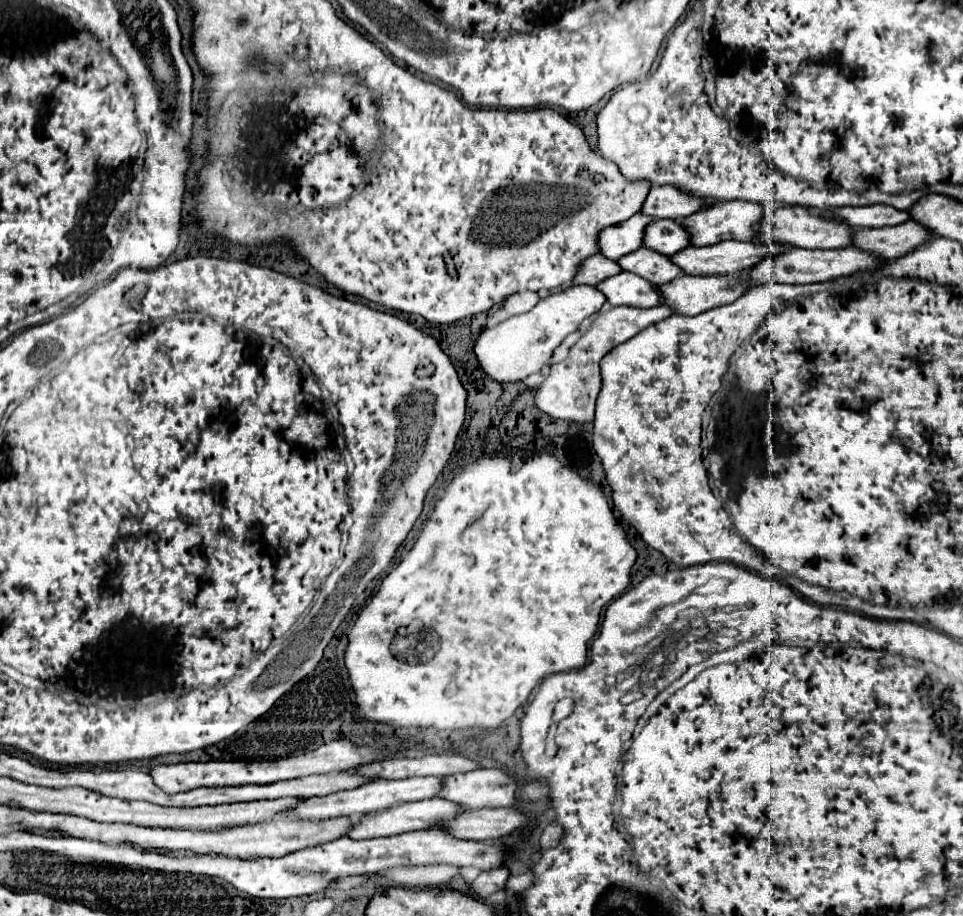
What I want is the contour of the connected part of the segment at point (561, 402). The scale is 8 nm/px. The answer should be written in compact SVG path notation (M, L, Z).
M667 305L651 307L651 309L637 309L637 307L613 307L611 311L603 311L593 321L591 329L571 347L569 357L561 363L551 365L551 371L543 385L537 389L535 403L541 411L545 411L551 417L563 419L563 421L575 421L575 423L591 423L593 411L595 411L595 399L601 391L601 371L599 361L605 353L609 353L613 347L625 343L627 339L635 337L645 327L663 321L673 315L673 309Z

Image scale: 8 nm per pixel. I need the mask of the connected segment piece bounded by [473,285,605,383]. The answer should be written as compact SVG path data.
M573 285L565 291L551 293L549 297L541 299L531 311L523 315L513 315L507 321L499 323L497 327L483 329L475 341L475 355L481 367L499 383L509 381L523 381L533 373L541 373L553 355L553 349L561 345L561 341L579 329L581 321L597 313L605 303L605 295L597 287L589 285Z

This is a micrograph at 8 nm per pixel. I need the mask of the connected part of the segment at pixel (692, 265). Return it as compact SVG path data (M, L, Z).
M721 241L717 245L707 245L707 247L687 247L681 253L673 255L671 261L677 263L683 273L687 275L739 275L741 271L749 269L751 265L755 267L757 263L761 263L765 257L769 255L777 255L777 253L785 253L793 249L791 245L761 245L757 241L749 241L749 243L741 243L741 241Z

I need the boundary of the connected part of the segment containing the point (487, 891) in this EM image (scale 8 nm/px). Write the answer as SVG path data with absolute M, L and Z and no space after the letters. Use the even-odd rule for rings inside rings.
M499 867L499 869L489 869L489 871L481 871L479 877L471 883L473 891L477 897L485 899L495 891L501 891L509 879L509 869L507 867Z

